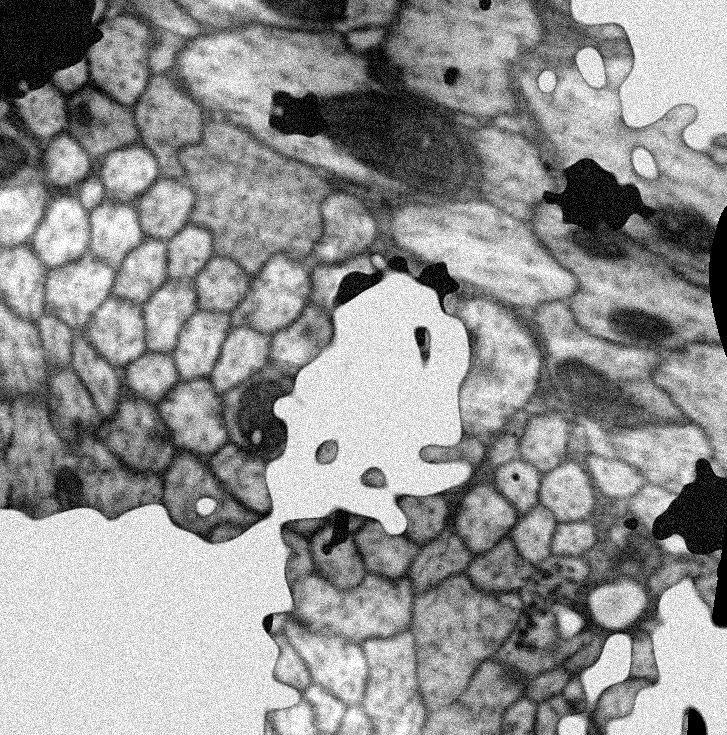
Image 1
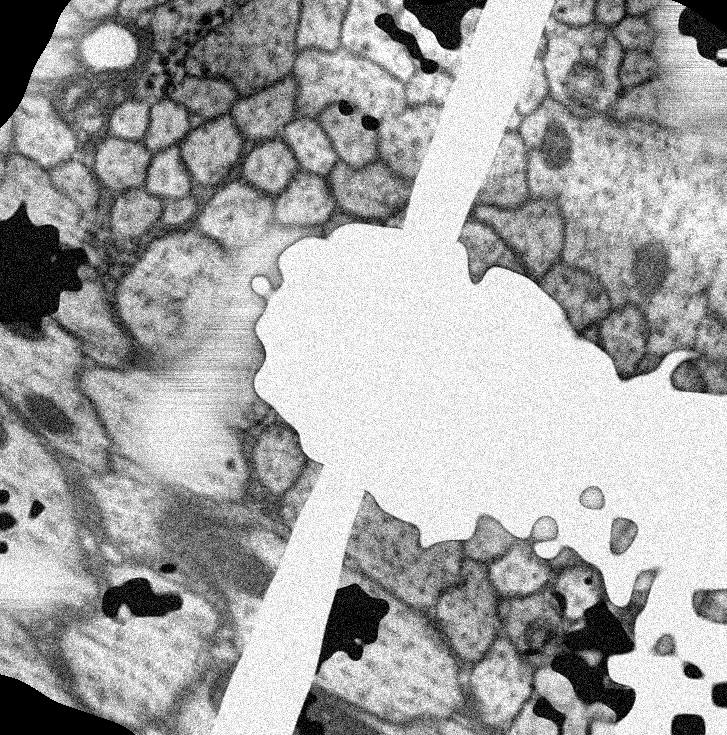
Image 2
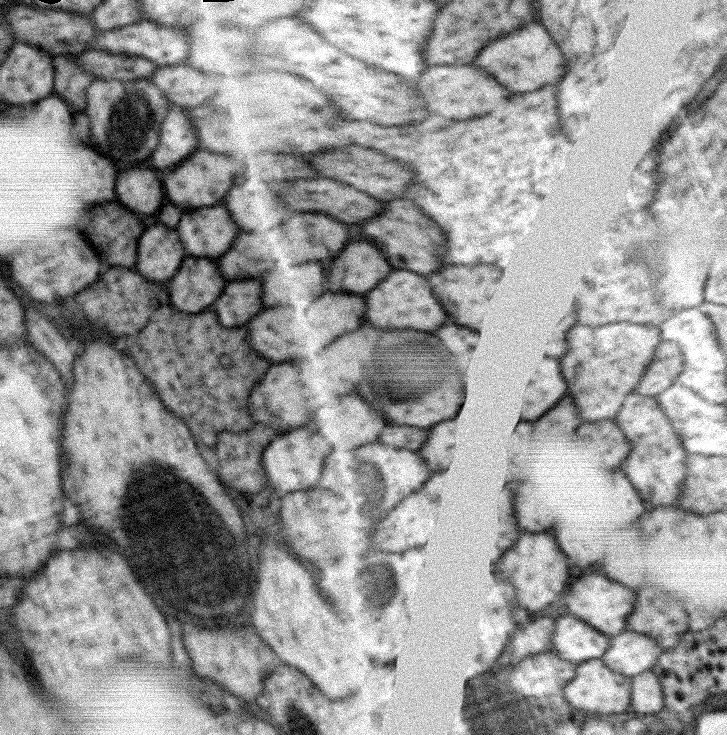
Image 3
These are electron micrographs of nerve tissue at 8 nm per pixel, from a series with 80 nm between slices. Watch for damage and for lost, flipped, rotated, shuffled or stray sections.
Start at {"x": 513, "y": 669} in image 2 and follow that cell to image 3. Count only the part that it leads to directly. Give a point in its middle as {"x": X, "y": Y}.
{"x": 56, "y": 263}

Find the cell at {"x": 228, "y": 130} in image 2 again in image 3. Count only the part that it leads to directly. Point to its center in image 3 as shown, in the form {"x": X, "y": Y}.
{"x": 603, "y": 603}

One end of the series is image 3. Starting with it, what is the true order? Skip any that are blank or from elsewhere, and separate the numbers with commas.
3, 1, 2

